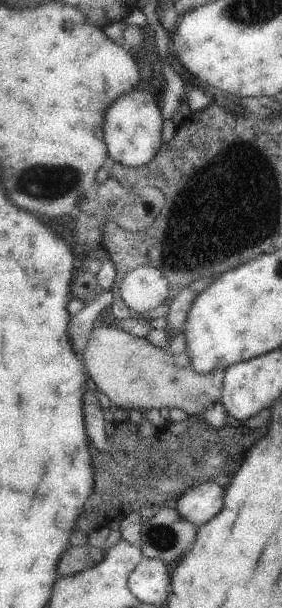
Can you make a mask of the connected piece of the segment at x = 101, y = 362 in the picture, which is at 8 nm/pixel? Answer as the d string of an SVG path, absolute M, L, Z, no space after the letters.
M98 321L84 353L93 386L107 394L112 405L119 408L138 409L144 414L155 408L178 408L191 416L203 414L209 421L205 413L213 405L222 403L226 371L217 371L215 375L195 371L187 350L175 355L171 349L157 347L147 338L135 337L121 327Z

